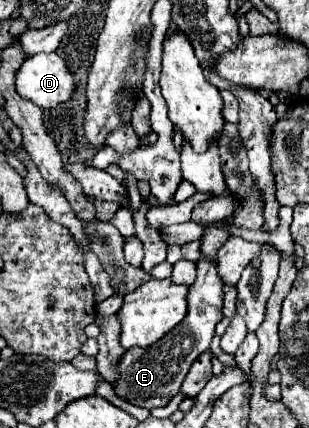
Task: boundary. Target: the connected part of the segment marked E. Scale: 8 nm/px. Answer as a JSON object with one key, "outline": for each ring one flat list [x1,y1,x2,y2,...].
{"outline":[[208,227,202,237,204,247,204,259,198,261,198,277,190,285,188,291,188,313,182,323,178,323,168,335,164,335,160,341,156,341,152,347,132,347,126,351,122,361,118,363,120,381,114,387,116,395,130,401,132,405,154,409,154,407,166,407,168,401,180,391,180,385,190,369,190,365,196,361,196,357,204,351,208,351,210,341,214,337,214,327,222,319,222,279,218,275,218,263,216,253,222,247,222,243,230,237,230,233,224,227]]}

